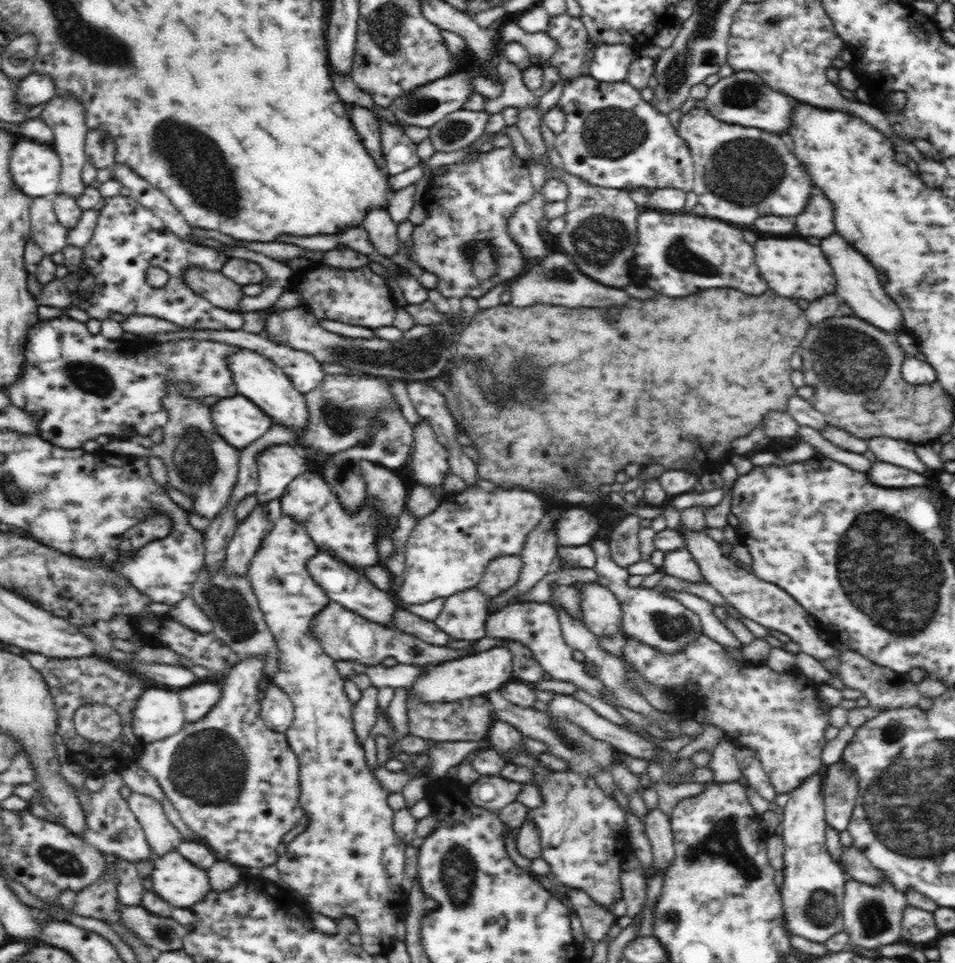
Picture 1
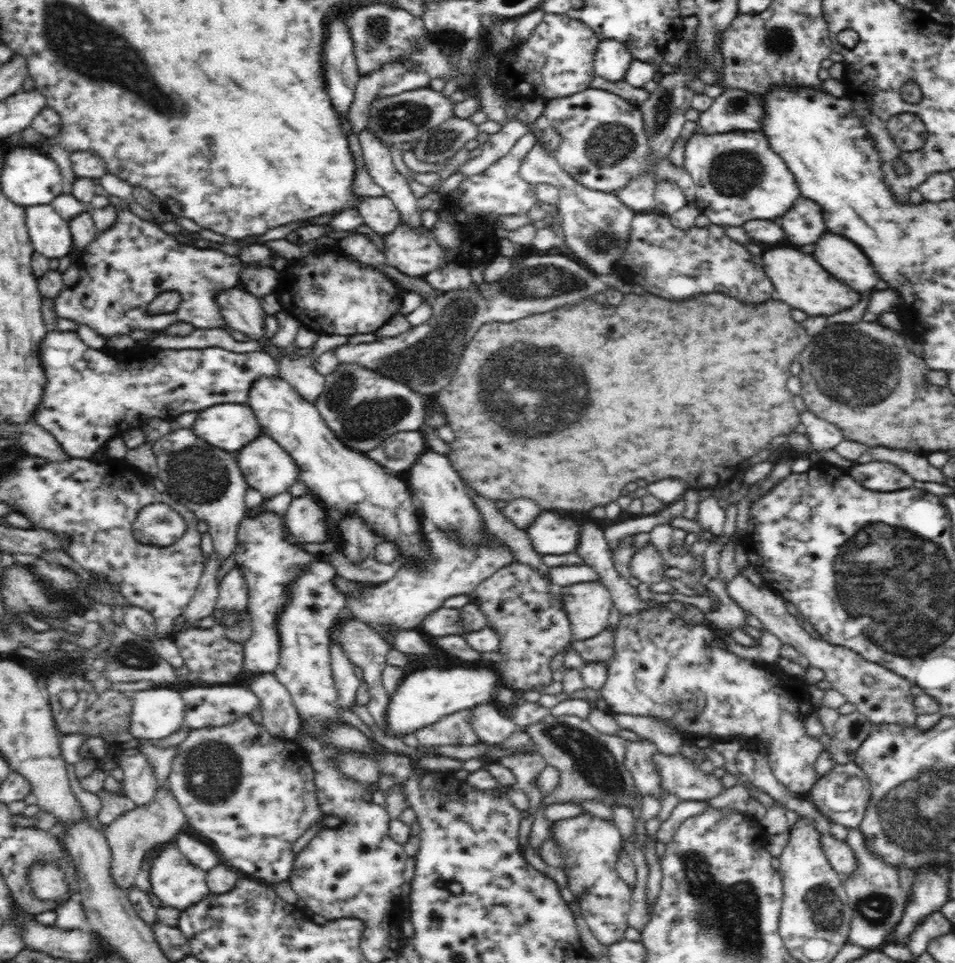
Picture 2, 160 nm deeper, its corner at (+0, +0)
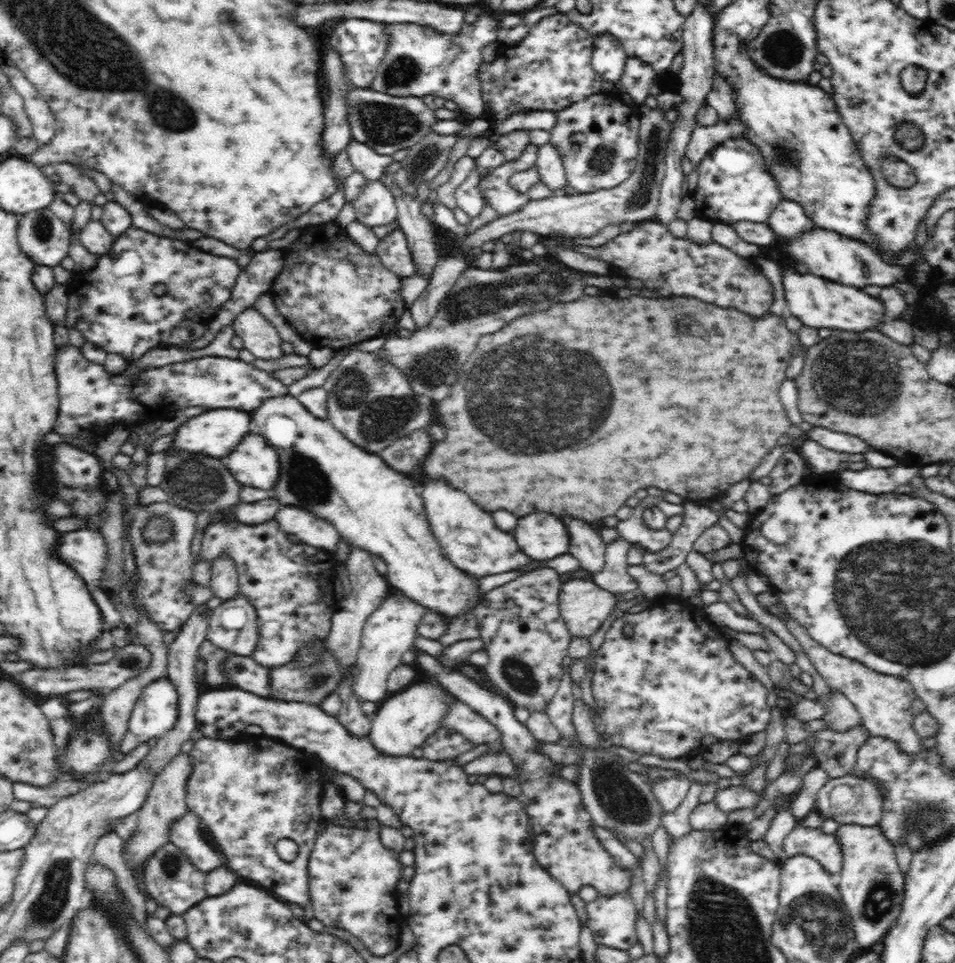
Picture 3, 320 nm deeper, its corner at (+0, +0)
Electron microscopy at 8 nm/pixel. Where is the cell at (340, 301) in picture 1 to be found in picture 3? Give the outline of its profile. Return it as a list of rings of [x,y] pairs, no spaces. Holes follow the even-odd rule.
[[[335,222],[302,229],[301,237],[283,251],[282,272],[274,279],[268,293],[278,312],[313,347],[342,350],[376,336],[386,337],[399,328],[400,316],[407,309],[400,291],[401,277],[388,270],[377,253],[366,253],[358,243],[345,236]]]

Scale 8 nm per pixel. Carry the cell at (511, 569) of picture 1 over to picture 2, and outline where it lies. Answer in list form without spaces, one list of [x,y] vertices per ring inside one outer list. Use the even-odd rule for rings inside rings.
[[[515,560],[512,565],[498,570],[491,575],[491,578],[485,579],[469,594],[470,603],[478,606],[478,609],[486,615],[487,626],[499,634],[497,651],[500,653],[501,660],[496,663],[495,670],[500,675],[500,679],[506,682],[508,689],[513,689],[513,692],[520,690],[526,693],[553,684],[553,670],[550,669],[550,662],[558,652],[564,650],[564,646],[568,646],[569,641],[574,639],[564,604],[551,596],[551,589],[554,588],[551,580],[542,576],[538,570]]]

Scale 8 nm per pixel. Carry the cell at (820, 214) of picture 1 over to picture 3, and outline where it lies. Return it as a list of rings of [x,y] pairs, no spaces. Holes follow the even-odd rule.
[[[782,200],[780,206],[776,206],[776,210],[770,213],[766,223],[778,236],[794,238],[796,234],[808,232],[815,226],[802,210],[800,204]]]

